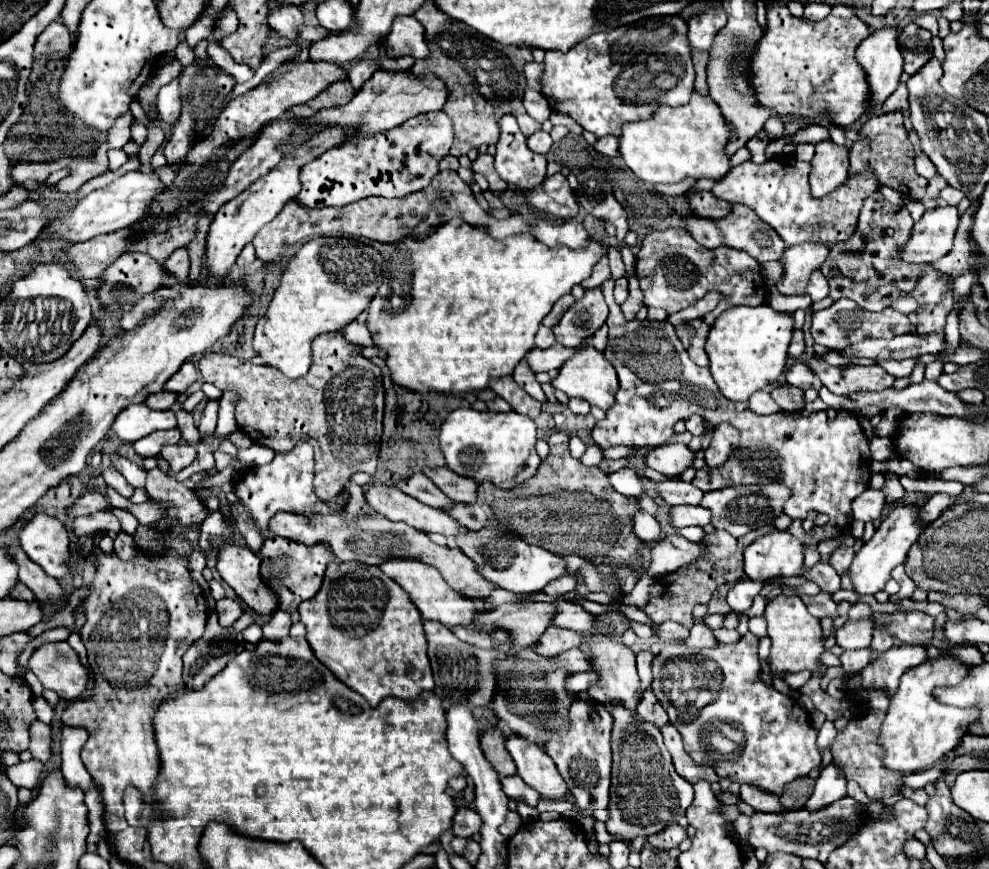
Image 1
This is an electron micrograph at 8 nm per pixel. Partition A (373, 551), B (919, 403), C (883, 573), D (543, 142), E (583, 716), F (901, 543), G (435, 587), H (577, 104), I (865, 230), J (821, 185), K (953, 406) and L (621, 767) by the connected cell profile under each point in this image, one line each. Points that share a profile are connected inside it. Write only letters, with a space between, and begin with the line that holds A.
A
B K
C F
D
E
G
H
I
J
L

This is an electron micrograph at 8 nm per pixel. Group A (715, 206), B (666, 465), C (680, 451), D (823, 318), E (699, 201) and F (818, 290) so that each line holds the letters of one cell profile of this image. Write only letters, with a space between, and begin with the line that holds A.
A E
B C
D
F

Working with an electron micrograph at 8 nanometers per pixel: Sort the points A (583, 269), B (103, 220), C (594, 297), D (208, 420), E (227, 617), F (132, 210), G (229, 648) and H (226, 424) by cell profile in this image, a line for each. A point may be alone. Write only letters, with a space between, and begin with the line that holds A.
A
B F
C
D
E
G
H

